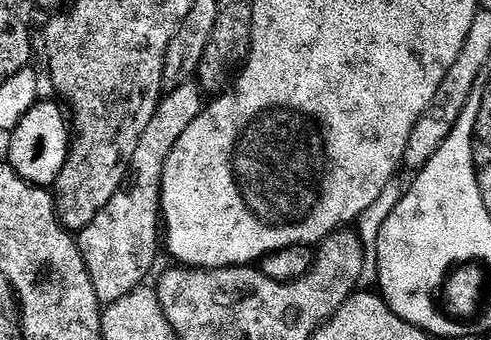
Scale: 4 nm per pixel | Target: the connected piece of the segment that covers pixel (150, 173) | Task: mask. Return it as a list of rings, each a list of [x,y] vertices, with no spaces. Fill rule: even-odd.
[[[188,81],[172,87],[159,100],[153,121],[141,133],[137,150],[127,170],[127,182],[105,209],[93,217],[89,226],[78,232],[79,247],[93,277],[100,304],[106,305],[125,297],[133,289],[144,286],[147,274],[161,251],[161,208],[163,206],[163,174],[167,159],[173,153],[181,133],[197,121],[204,109],[205,98],[200,84]]]

